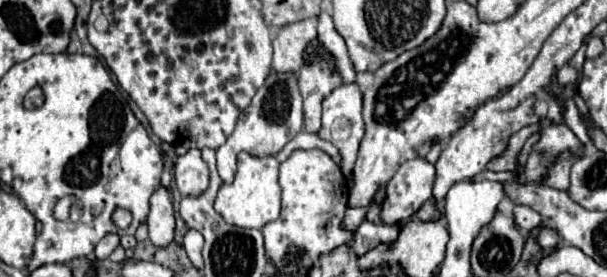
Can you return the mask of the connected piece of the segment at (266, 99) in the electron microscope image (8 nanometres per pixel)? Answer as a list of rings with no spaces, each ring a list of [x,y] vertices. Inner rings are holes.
[[[271,72],[265,84],[257,90],[251,106],[239,118],[235,132],[227,142],[217,148],[217,170],[223,182],[231,182],[235,174],[235,160],[241,150],[253,156],[275,156],[295,134],[303,130],[303,98],[299,92],[297,74],[293,72]]]

